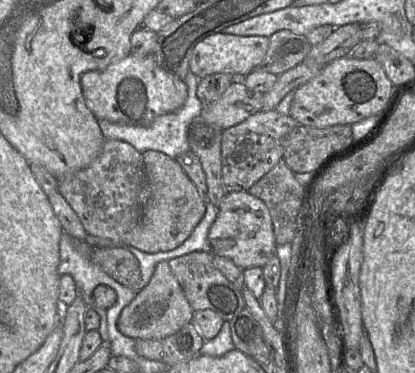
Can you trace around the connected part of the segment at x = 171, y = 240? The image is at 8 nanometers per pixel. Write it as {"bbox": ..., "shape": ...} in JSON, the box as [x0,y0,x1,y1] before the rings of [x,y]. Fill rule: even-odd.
{"bbox":[128,150,207,253],"shape":[[[148,150],[142,154],[148,198],[137,226],[128,234],[129,248],[146,253],[167,252],[180,246],[206,213],[207,201],[176,159]]]}

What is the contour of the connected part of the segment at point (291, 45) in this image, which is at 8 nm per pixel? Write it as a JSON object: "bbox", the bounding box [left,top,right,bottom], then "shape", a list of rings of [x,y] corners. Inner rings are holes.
{"bbox":[254,30,311,76],"shape":[[[289,30],[275,32],[269,37],[265,57],[254,70],[279,76],[300,64],[311,47],[304,35],[297,35]]]}

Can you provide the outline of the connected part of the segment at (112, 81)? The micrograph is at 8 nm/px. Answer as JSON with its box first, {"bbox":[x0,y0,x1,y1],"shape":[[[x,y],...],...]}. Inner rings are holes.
{"bbox":[80,54,188,127],"shape":[[[129,54],[104,70],[85,72],[80,78],[80,85],[85,104],[97,119],[144,127],[151,125],[157,117],[181,108],[188,95],[184,81],[160,67],[153,54],[144,57],[135,57]]]}

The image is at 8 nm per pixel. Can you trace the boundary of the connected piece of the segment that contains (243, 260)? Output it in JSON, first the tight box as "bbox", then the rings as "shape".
{"bbox":[208,191,276,269],"shape":[[[248,191],[227,193],[208,232],[212,254],[229,258],[241,269],[263,267],[276,254],[272,218],[266,204]]]}

